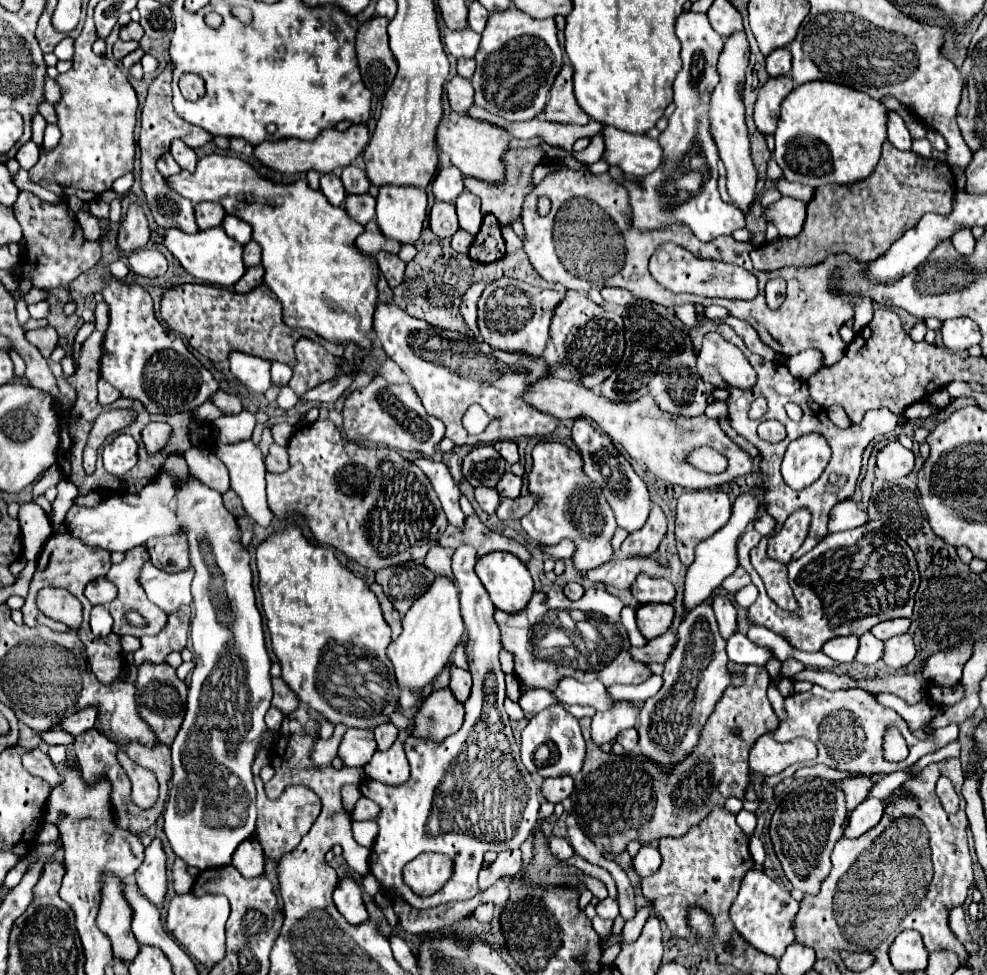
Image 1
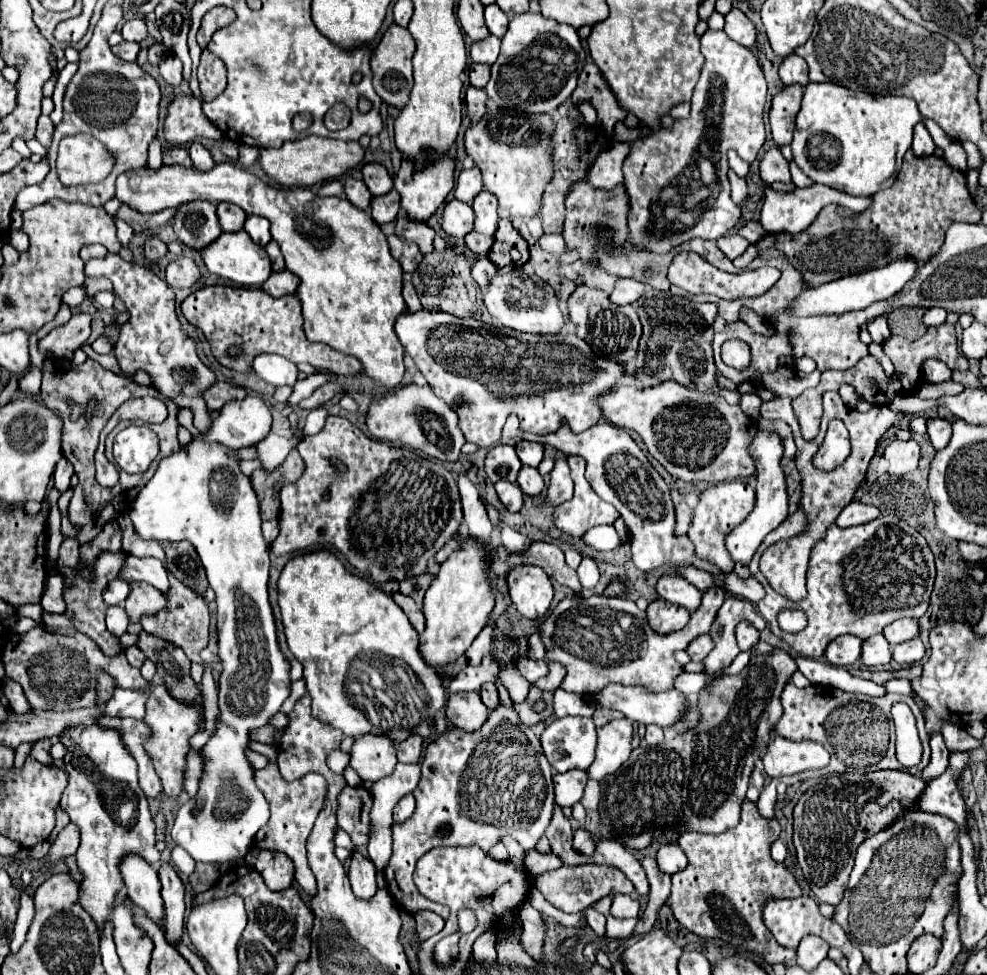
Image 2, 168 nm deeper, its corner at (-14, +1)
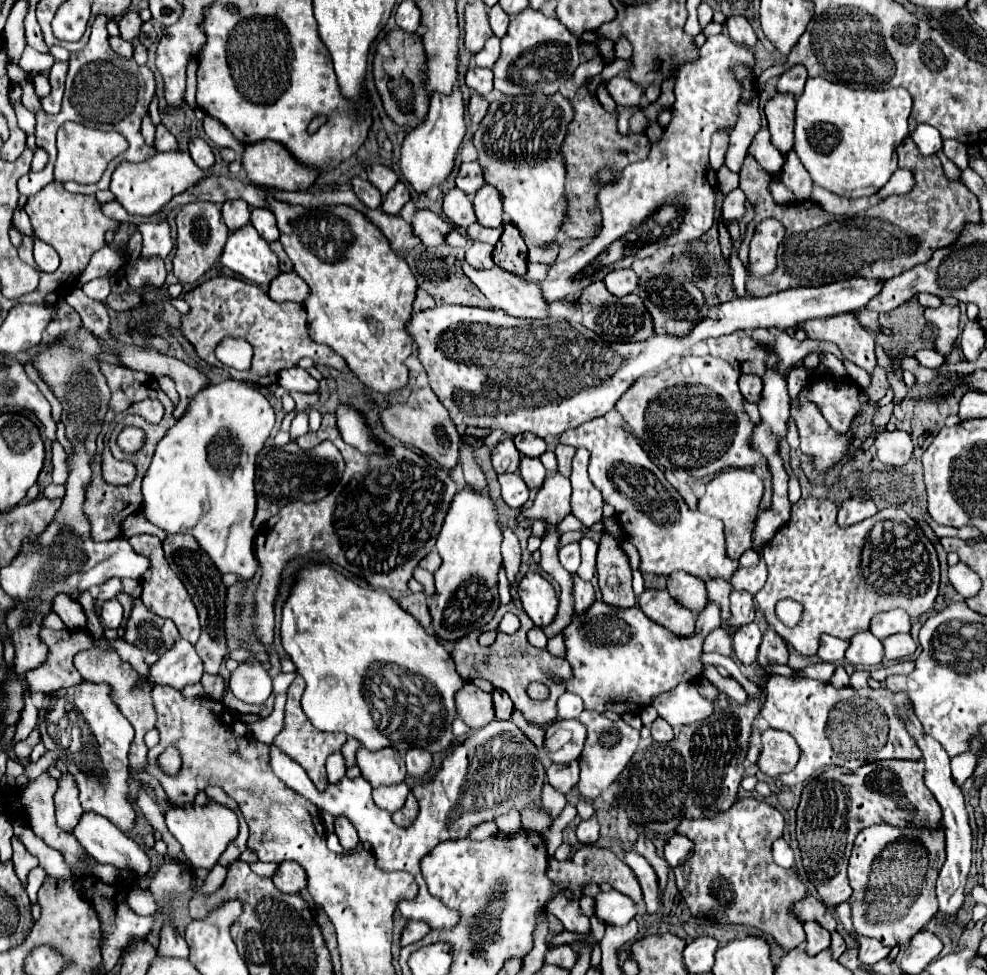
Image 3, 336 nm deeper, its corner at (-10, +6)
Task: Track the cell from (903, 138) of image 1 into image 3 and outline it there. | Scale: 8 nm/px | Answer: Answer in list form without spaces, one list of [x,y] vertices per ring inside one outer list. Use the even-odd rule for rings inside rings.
[[[922,124],[914,130],[912,134],[912,140],[916,142],[916,146],[920,148],[922,154],[930,156],[930,154],[936,154],[940,148],[942,148],[942,136],[938,134],[938,130],[930,124]]]

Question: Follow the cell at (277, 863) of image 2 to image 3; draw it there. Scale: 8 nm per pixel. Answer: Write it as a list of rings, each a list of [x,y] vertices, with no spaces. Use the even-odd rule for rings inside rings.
[[[282,862],[278,874],[274,874],[274,884],[282,892],[302,892],[308,884],[308,876],[298,862]]]

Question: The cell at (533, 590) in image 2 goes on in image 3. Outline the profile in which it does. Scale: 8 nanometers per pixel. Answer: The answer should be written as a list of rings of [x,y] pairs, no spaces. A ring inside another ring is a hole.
[[[526,574],[520,582],[520,600],[524,612],[536,626],[548,626],[558,614],[558,596],[552,584],[540,574]]]

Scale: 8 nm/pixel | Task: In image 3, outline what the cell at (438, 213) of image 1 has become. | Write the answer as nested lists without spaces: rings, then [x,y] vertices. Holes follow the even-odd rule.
[[[452,188],[446,196],[444,196],[444,214],[448,216],[448,220],[454,226],[460,228],[468,228],[470,224],[476,222],[476,214],[472,208],[472,200],[470,196],[466,196],[462,190]]]

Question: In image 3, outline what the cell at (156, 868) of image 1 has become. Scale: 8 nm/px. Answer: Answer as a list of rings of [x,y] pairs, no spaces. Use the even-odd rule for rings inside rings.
[[[166,922],[162,926],[158,956],[164,956],[164,958],[188,958],[188,946],[186,946],[184,938],[176,932],[176,928],[170,922]]]

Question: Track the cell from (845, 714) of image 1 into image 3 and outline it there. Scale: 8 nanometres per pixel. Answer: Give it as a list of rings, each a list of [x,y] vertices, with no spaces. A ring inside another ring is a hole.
[[[772,676],[766,684],[766,706],[762,716],[770,722],[772,728],[792,734],[802,750],[802,756],[796,768],[784,776],[782,782],[794,786],[804,782],[812,772],[822,766],[842,766],[856,770],[872,760],[900,758],[900,760],[920,760],[918,746],[898,718],[894,718],[894,702],[908,702],[906,694],[894,694],[886,688],[878,690],[854,690],[852,686],[836,690],[828,682],[818,680],[792,680],[784,676]],[[822,712],[828,712],[826,726],[822,728]],[[886,718],[888,718],[888,736],[886,736]]]

